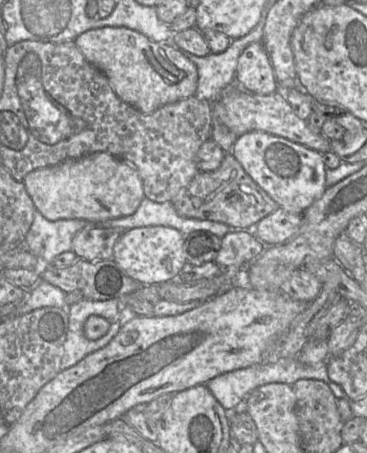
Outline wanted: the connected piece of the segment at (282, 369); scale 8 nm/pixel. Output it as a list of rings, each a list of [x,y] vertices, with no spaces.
[[[278,358],[275,362],[268,362],[267,364],[253,365],[247,368],[234,370],[228,373],[219,375],[205,385],[222,405],[227,412],[235,412],[235,408],[256,388],[270,383],[292,385],[298,380],[316,380],[325,383],[336,399],[347,398],[343,389],[332,382],[327,376],[327,369],[324,364],[315,366],[303,365],[297,358]]]

